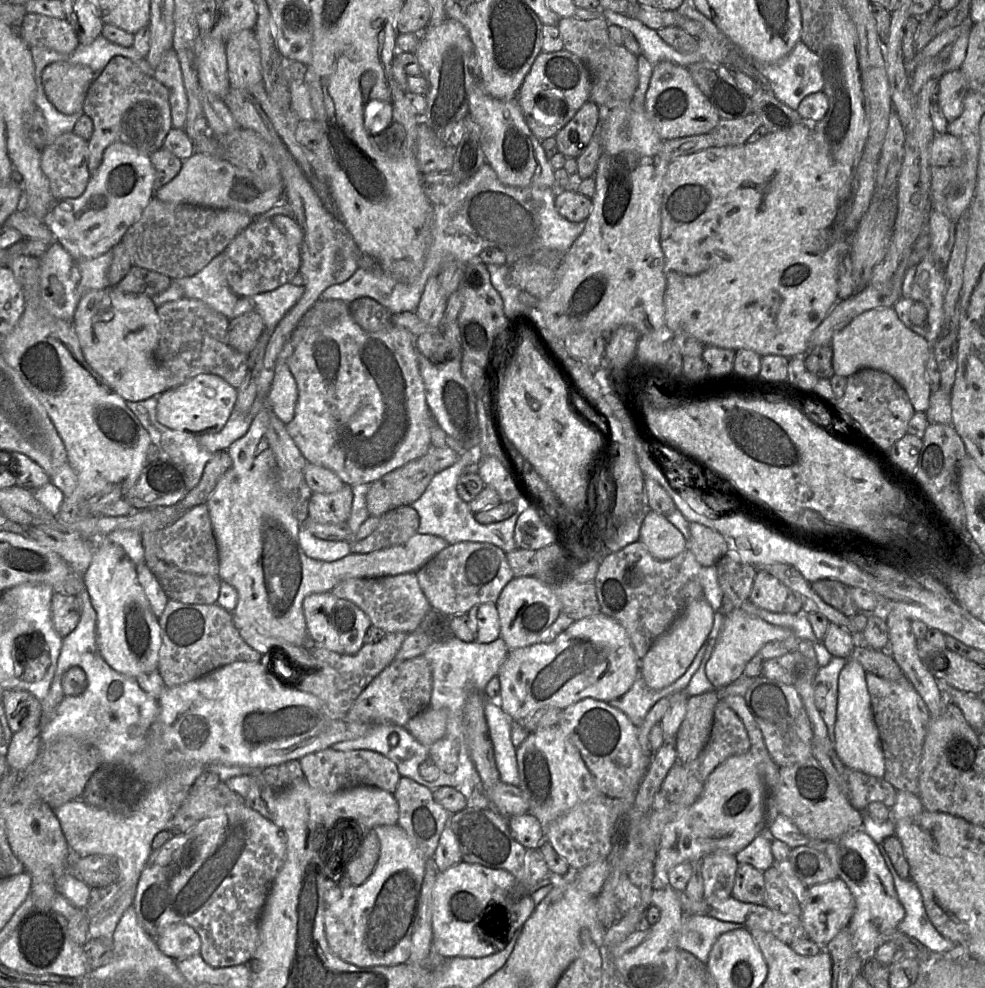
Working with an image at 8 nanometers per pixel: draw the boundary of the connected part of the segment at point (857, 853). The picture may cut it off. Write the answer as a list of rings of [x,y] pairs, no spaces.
[[[863,830],[848,833],[836,843],[826,843],[825,854],[836,869],[838,878],[843,880],[849,888],[855,900],[855,911],[847,927],[852,935],[855,951],[863,962],[874,958],[878,948],[885,942],[885,935],[890,935],[897,930],[897,926],[903,920],[905,911],[898,900],[895,891],[893,877],[879,851],[878,845]]]

